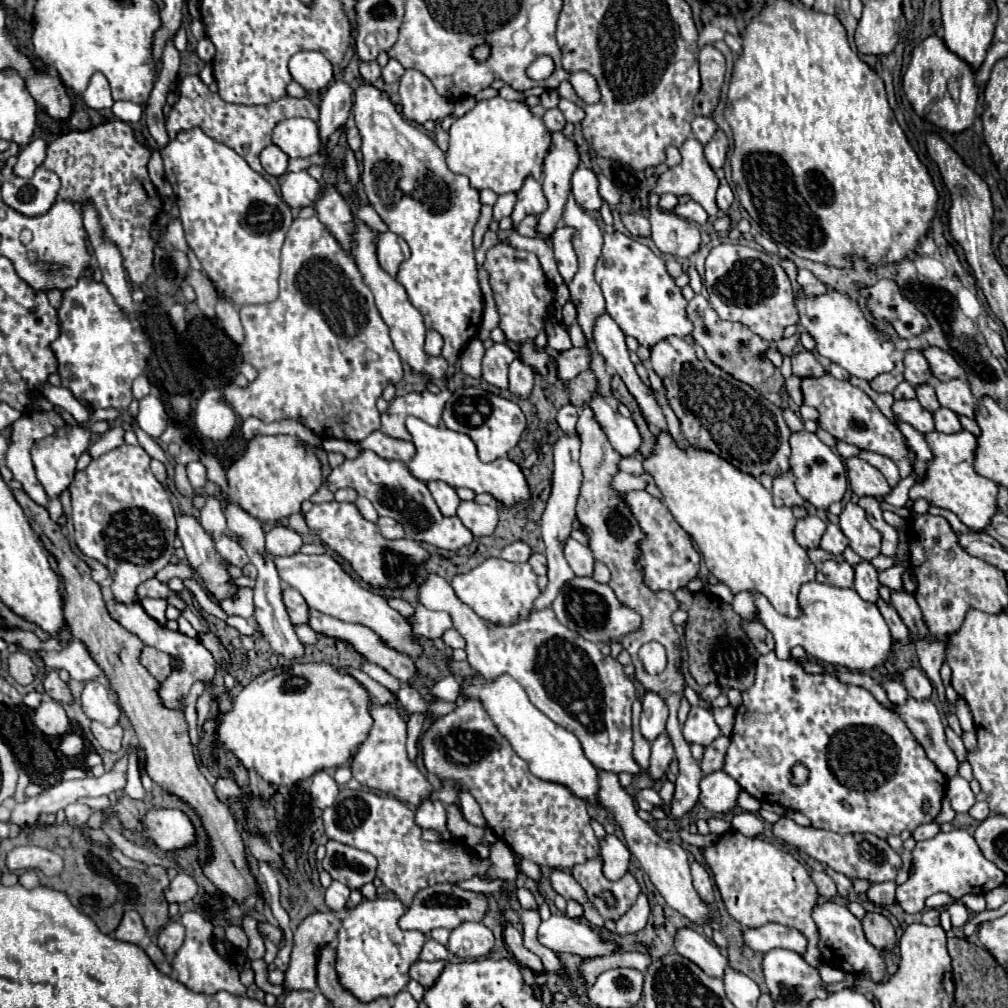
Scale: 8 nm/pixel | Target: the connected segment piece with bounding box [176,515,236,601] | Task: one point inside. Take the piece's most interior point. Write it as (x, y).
(199, 547)

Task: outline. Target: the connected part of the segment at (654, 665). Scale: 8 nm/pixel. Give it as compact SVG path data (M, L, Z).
M646 643L640 649L640 661L648 673L660 673L666 667L666 651L660 643Z

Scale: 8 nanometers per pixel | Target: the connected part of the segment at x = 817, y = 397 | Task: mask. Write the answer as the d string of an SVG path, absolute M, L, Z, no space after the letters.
M826 373L822 377L802 379L802 393L804 393L804 403L820 411L818 425L826 429L830 435L850 445L856 445L858 449L890 457L898 465L902 479L906 479L912 473L912 463L908 459L908 447L904 443L904 437L896 429L896 425L882 415L876 403L862 389L854 387L850 381L840 381L834 379L830 373Z

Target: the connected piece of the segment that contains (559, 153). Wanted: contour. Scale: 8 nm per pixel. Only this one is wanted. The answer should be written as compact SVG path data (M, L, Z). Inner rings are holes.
M552 133L552 147L544 159L544 195L548 209L538 217L538 231L546 237L556 229L562 219L566 199L570 195L570 177L580 163L576 143L562 133Z

